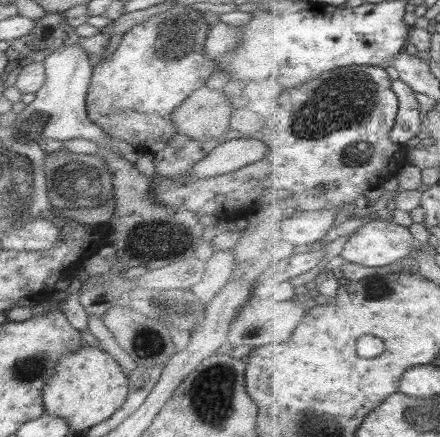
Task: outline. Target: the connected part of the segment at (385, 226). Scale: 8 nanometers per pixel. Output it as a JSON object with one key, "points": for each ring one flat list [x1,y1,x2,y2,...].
{"points":[[393,219,374,220,351,235,341,255,348,262,386,267,414,253,419,244,408,227]]}

